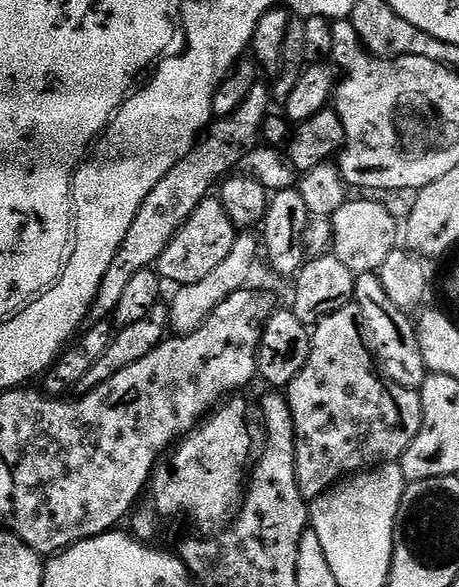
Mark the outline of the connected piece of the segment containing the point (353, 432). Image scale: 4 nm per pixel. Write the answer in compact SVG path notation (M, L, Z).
M356 304L344 306L320 318L309 336L311 350L307 364L303 364L299 374L287 387L289 408L295 426L295 476L299 492L306 500L324 494L330 486L337 485L354 472L397 462L405 455L405 449L411 440L415 440L421 427L420 393L382 377L372 353L363 341L361 325L361 310Z

